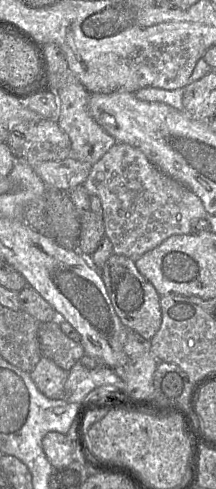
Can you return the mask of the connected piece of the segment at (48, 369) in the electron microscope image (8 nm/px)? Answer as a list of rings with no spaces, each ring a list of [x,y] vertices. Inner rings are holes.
[[[42,356],[29,374],[38,390],[46,397],[53,400],[63,399],[68,371],[57,366],[51,359]]]

